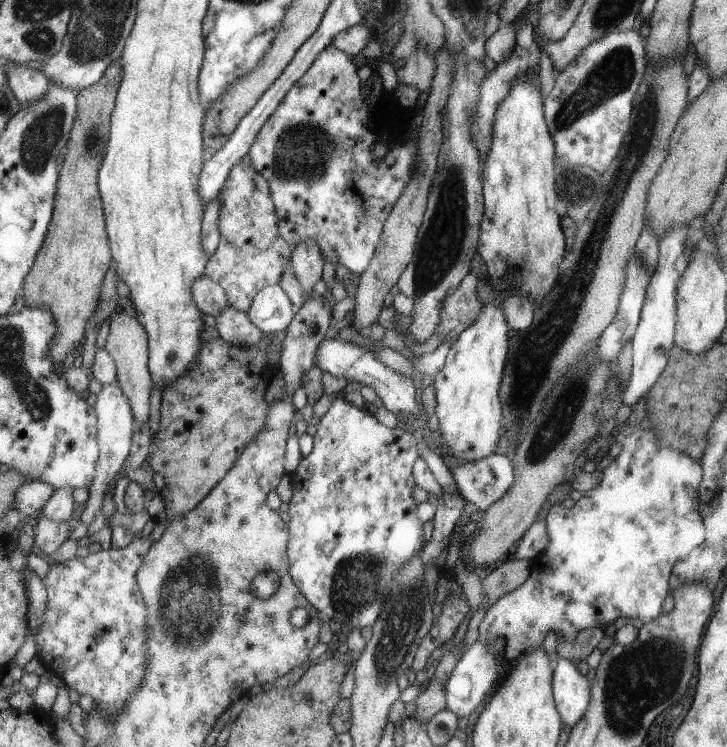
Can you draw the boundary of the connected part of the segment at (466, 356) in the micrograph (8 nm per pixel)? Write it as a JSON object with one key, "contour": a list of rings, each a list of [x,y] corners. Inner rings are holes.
{"contour":[[[494,300],[482,305],[476,322],[470,324],[452,342],[446,356],[444,367],[432,378],[437,394],[436,415],[439,420],[439,430],[446,450],[464,462],[476,462],[488,458],[498,450],[498,436],[500,436],[500,418],[502,418],[501,384],[502,370],[505,370],[508,354],[508,322],[504,316],[502,304]]]}

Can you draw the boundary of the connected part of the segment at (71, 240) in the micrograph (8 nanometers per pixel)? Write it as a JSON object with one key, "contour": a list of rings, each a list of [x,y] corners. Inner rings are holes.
{"contour":[[[118,60],[106,68],[100,82],[79,91],[78,120],[61,170],[54,220],[37,263],[26,279],[25,304],[30,308],[48,306],[58,320],[52,357],[61,368],[73,361],[72,355],[86,338],[90,320],[100,306],[106,270],[112,262],[100,175],[106,160],[106,144],[110,140],[110,115],[116,106],[121,82],[122,64]]]}

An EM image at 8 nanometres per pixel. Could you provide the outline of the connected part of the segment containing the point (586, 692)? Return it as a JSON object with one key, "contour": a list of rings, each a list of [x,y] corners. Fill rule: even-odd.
{"contour":[[[560,657],[558,666],[554,670],[554,700],[557,700],[558,712],[561,713],[561,719],[564,720],[567,730],[572,730],[582,716],[586,714],[586,710],[590,706],[590,682],[586,675],[580,674],[574,661],[566,660]]]}

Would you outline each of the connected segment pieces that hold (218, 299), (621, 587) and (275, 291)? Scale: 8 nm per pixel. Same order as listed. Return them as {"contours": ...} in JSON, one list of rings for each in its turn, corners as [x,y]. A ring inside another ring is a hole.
{"contours":[[[[200,276],[198,280],[194,280],[193,298],[202,312],[214,317],[220,316],[220,312],[229,305],[222,285],[207,276]]],[[[628,419],[622,424],[618,424],[613,428],[612,434],[622,444],[622,451],[618,458],[616,458],[610,465],[603,469],[604,476],[602,476],[602,482],[592,488],[592,490],[583,493],[580,500],[576,501],[572,508],[566,508],[562,504],[554,504],[547,511],[545,522],[547,524],[546,532],[548,532],[548,546],[546,550],[543,550],[536,558],[533,558],[533,564],[530,569],[530,576],[528,580],[521,584],[516,590],[509,592],[498,598],[490,608],[487,608],[486,615],[481,620],[479,625],[478,640],[482,640],[486,646],[492,644],[496,638],[504,636],[506,638],[506,663],[512,664],[515,662],[526,650],[530,648],[538,648],[542,646],[544,638],[548,632],[560,632],[562,638],[566,642],[574,642],[574,638],[578,636],[578,632],[585,628],[600,627],[606,629],[606,626],[612,627],[614,624],[624,624],[630,619],[638,618],[642,624],[652,622],[654,618],[662,613],[662,602],[664,598],[668,596],[670,591],[669,578],[673,572],[673,568],[681,560],[686,560],[690,556],[690,552],[704,542],[704,526],[702,526],[702,520],[700,520],[700,512],[698,512],[698,490],[701,488],[702,466],[698,464],[698,460],[694,460],[693,456],[688,456],[680,450],[674,450],[673,448],[666,448],[666,446],[660,446],[660,438],[656,436],[656,430],[654,427],[647,425],[649,421],[645,419],[643,424],[640,422],[634,422],[630,424]]],[[[280,283],[272,284],[258,292],[246,316],[264,334],[276,334],[293,322],[297,306],[296,297],[287,293]]]]}

